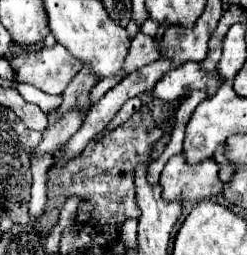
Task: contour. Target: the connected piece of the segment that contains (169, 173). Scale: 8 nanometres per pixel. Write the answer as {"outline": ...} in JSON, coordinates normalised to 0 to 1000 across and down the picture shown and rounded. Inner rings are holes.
{"outline":[[[745,600],[680,624],[656,663],[648,725],[664,741],[664,780],[858,780],[899,757],[899,710],[883,694],[891,647],[866,624],[826,624],[794,647],[753,647]]]}

